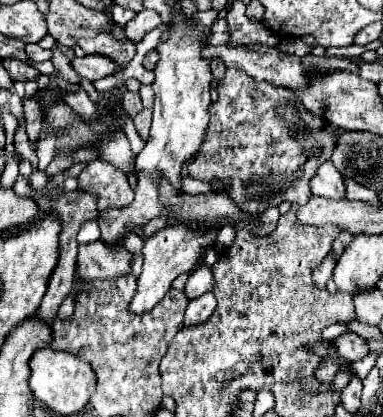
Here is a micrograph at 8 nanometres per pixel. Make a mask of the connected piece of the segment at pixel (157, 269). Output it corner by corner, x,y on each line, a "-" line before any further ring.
172,225
172,227
164,227
162,231
146,237
144,245
142,245
142,255
144,255
144,265
142,265
142,275
138,277
138,289
136,295
130,301
130,311
140,315
150,311
170,289
170,283
180,275
180,273
188,273
194,269
194,265
198,263
198,259
204,255
204,249
216,243
216,227
212,225
210,231
204,235
200,235
198,229
190,229
184,225

